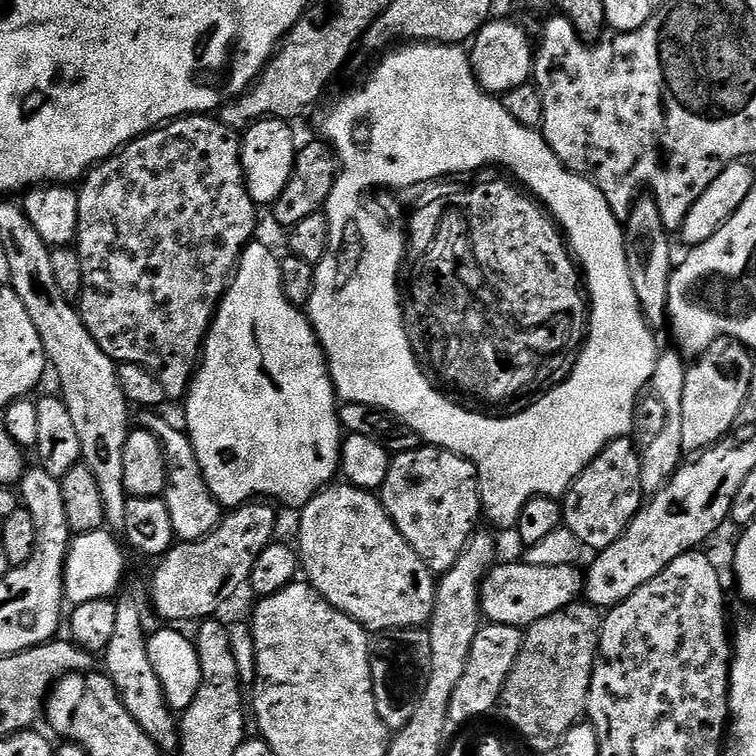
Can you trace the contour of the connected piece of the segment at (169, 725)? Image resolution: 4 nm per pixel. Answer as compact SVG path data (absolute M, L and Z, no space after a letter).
M128 584L117 595L115 601L117 609L116 629L114 629L113 637L110 638L110 643L104 653L104 659L106 659L104 670L114 682L122 706L126 706L130 718L134 718L134 722L138 722L138 726L142 726L142 730L158 745L161 753L175 753L180 746L178 720L168 705L165 692L162 690L161 680L154 673L153 663L150 662L148 634L147 631L144 632L144 622L140 612L142 606L133 592L133 588Z

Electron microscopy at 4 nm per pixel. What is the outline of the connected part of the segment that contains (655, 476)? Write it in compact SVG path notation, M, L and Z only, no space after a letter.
M661 351L657 355L650 385L650 392L656 395L656 400L664 411L664 425L661 426L660 433L640 452L642 486L649 497L657 496L667 486L686 456L686 449L682 442L682 392L686 390L688 368L685 357L679 351L671 351Z

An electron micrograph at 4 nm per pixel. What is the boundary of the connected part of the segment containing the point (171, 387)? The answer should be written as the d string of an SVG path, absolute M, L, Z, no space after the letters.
M208 114L199 116L181 116L180 119L171 121L161 127L140 136L125 144L120 151L115 152L110 159L97 164L79 185L78 191L78 234L74 248L80 255L82 266L82 278L84 289L78 301L78 311L84 320L86 330L102 346L104 353L120 364L137 364L146 370L153 372L162 382L162 390L169 401L183 401L186 396L185 389L179 388L183 385L184 364L179 360L183 352L203 353L204 340L212 329L212 320L216 316L216 309L228 291L230 281L233 279L236 265L240 262L240 255L249 244L253 243L256 232L256 212L258 205L252 201L248 193L248 187L244 181L244 167L240 161L241 133L213 118Z

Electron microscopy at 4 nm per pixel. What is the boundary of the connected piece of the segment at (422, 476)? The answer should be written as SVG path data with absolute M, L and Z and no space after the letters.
M421 446L410 450L409 452L398 452L392 456L392 469L390 474L386 474L386 482L382 489L382 508L388 516L392 519L391 527L402 534L402 538L406 538L406 542L420 555L424 565L430 569L434 574L443 574L450 571L458 562L458 558L462 554L462 550L468 545L468 541L472 539L474 533L477 531L478 525L476 523L482 520L482 505L480 503L480 475L476 473L476 468L469 460L462 458L458 454L448 452L444 448L435 446Z

